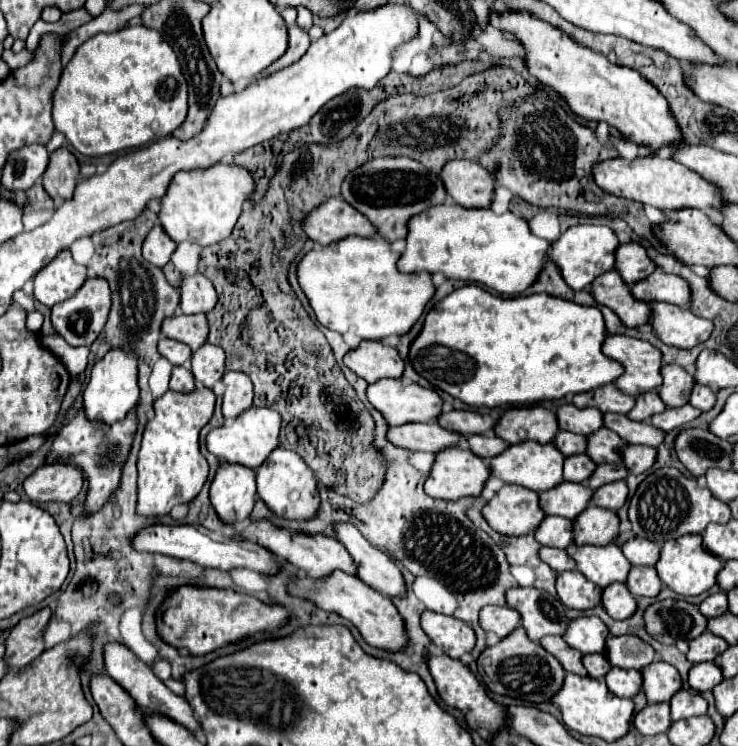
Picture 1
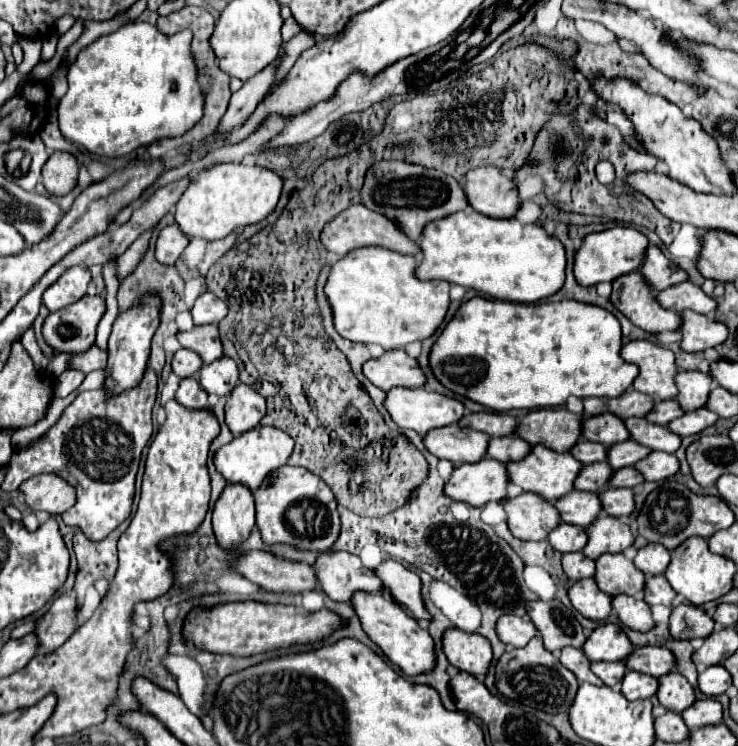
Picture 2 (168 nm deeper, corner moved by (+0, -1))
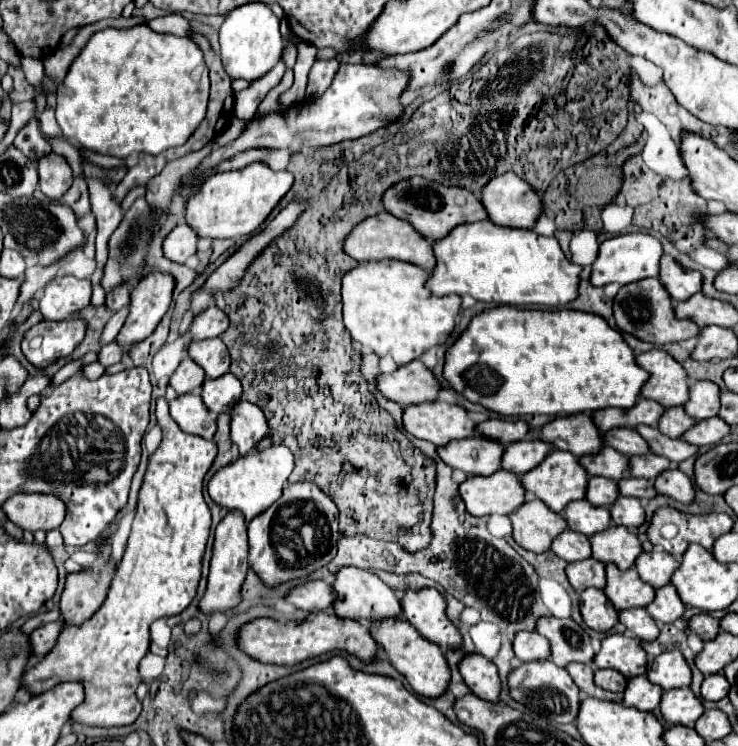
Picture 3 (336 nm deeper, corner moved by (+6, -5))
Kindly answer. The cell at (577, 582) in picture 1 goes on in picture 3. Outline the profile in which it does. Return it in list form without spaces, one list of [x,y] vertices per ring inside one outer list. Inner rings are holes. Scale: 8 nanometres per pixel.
[[[587,589],[579,595],[579,609],[585,625],[595,631],[609,631],[619,619],[617,609],[611,607],[601,589]]]

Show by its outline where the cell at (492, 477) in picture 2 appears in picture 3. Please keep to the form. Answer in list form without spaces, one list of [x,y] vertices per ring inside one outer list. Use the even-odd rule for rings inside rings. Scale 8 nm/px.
[[[503,469],[495,471],[493,475],[473,475],[467,477],[461,485],[459,485],[459,497],[465,503],[467,511],[475,517],[483,517],[483,515],[509,515],[513,513],[523,501],[525,501],[525,491],[519,483],[519,477],[515,473],[507,473]]]

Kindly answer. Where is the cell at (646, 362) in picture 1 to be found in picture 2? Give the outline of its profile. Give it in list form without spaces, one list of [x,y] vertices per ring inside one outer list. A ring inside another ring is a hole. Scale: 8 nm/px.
[[[631,341],[621,349],[621,357],[629,363],[637,363],[639,375],[633,381],[633,389],[653,397],[657,403],[675,399],[675,353],[651,341]]]

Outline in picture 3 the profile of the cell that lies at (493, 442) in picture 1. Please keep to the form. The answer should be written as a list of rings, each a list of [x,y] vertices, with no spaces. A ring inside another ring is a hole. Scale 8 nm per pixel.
[[[523,439],[523,441],[509,443],[505,447],[505,453],[503,453],[503,459],[501,459],[501,467],[505,471],[515,473],[515,475],[523,475],[523,473],[531,471],[533,467],[537,467],[545,459],[549,449],[551,447],[547,443],[543,443],[543,441]]]

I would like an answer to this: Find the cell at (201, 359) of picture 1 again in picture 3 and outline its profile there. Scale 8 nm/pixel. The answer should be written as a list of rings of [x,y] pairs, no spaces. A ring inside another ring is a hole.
[[[231,373],[219,379],[205,379],[201,387],[201,397],[209,411],[213,413],[229,411],[241,399],[241,383]]]

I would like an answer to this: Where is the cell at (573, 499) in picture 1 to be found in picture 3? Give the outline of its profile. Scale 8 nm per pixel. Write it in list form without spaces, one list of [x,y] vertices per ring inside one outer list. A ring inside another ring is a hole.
[[[579,499],[575,503],[569,503],[563,511],[565,521],[571,531],[583,533],[591,537],[597,531],[603,531],[611,523],[611,515],[607,507],[595,507],[587,499]]]

